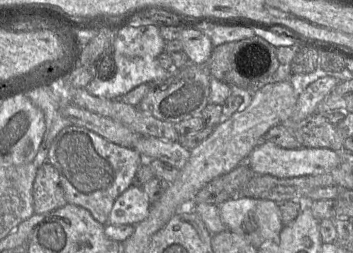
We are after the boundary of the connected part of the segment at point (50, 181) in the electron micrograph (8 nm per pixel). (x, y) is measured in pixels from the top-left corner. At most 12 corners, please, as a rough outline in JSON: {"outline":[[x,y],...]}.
{"outline":[[48,161],[37,170],[34,214],[67,204],[60,175]]}

